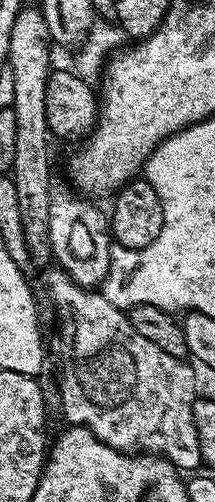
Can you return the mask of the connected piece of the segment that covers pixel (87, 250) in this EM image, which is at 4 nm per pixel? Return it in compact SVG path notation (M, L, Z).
M54 185L51 189L49 249L52 257L57 257L56 265L65 271L72 282L86 288L97 288L104 283L105 275L109 273L109 220L106 211L101 211L93 203L96 201L82 196L68 185L65 186Z

